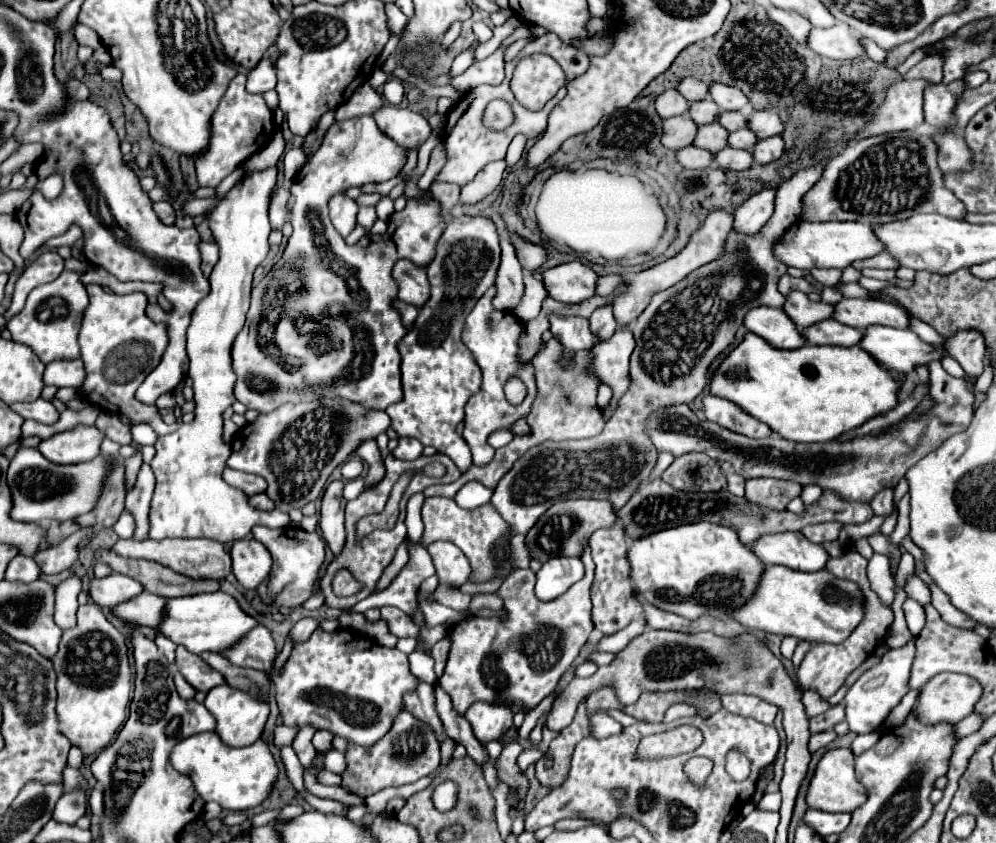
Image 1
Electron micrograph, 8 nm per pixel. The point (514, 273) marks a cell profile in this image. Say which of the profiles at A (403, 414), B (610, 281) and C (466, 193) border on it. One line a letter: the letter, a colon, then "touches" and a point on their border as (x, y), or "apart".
A: touches (500, 261)
B: apart
C: apart

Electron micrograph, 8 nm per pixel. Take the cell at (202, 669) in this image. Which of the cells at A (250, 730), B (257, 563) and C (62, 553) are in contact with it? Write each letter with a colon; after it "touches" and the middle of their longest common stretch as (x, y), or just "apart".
A: touches (215, 686)
B: apart
C: apart

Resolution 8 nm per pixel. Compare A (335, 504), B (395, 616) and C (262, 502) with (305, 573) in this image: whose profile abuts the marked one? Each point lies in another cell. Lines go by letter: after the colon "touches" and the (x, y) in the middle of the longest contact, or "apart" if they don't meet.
A: touches (322, 537)
B: apart
C: apart

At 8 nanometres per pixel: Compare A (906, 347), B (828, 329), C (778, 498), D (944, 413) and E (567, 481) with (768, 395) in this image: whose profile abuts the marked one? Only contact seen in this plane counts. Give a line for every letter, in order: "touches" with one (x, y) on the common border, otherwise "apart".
A: touches (878, 361)
B: touches (832, 345)
C: apart
D: touches (803, 442)
E: touches (708, 383)

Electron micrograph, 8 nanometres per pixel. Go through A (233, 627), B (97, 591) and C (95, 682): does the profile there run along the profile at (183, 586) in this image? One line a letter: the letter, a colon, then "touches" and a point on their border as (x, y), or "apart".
A: touches (195, 593)
B: touches (130, 577)
C: apart

